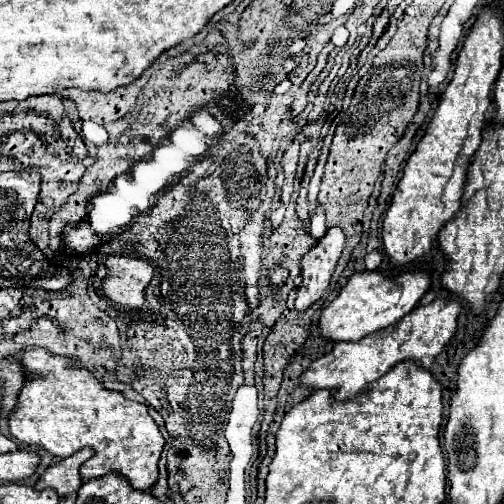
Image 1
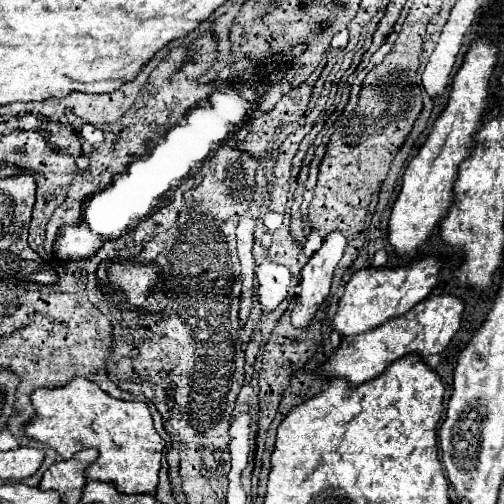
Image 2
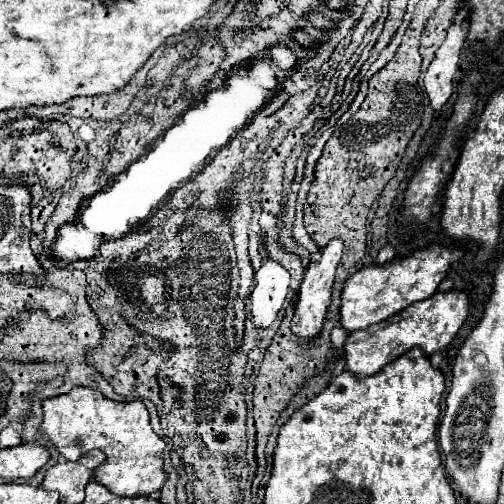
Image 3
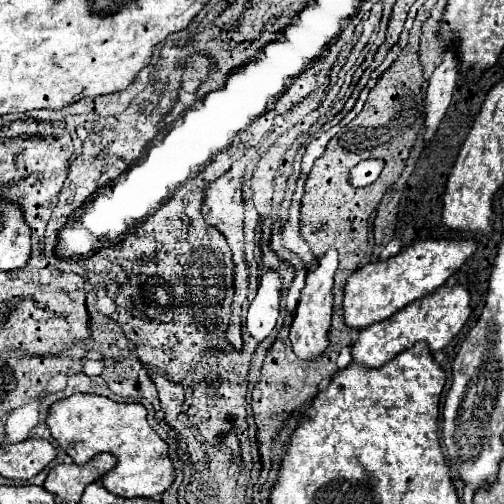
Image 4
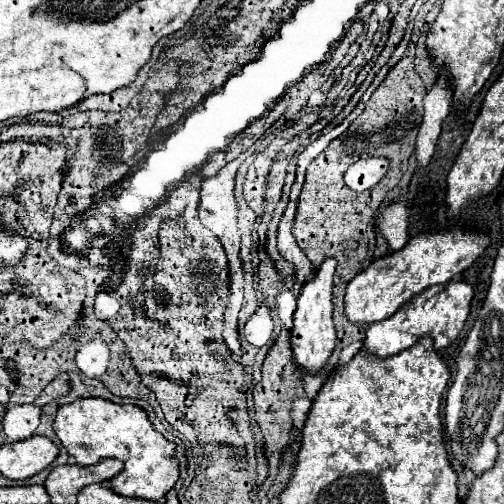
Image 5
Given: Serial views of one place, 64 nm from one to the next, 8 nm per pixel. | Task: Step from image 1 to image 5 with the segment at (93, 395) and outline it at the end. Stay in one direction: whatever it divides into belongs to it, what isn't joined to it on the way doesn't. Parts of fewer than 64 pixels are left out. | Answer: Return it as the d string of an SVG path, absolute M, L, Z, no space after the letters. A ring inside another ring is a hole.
M80 398L60 406L54 430L62 446L80 466L92 466L104 458L122 460L124 472L110 480L114 492L120 496L158 502L172 490L180 476L178 460L174 456L176 444L156 432L146 412L138 406L114 404L104 398Z

